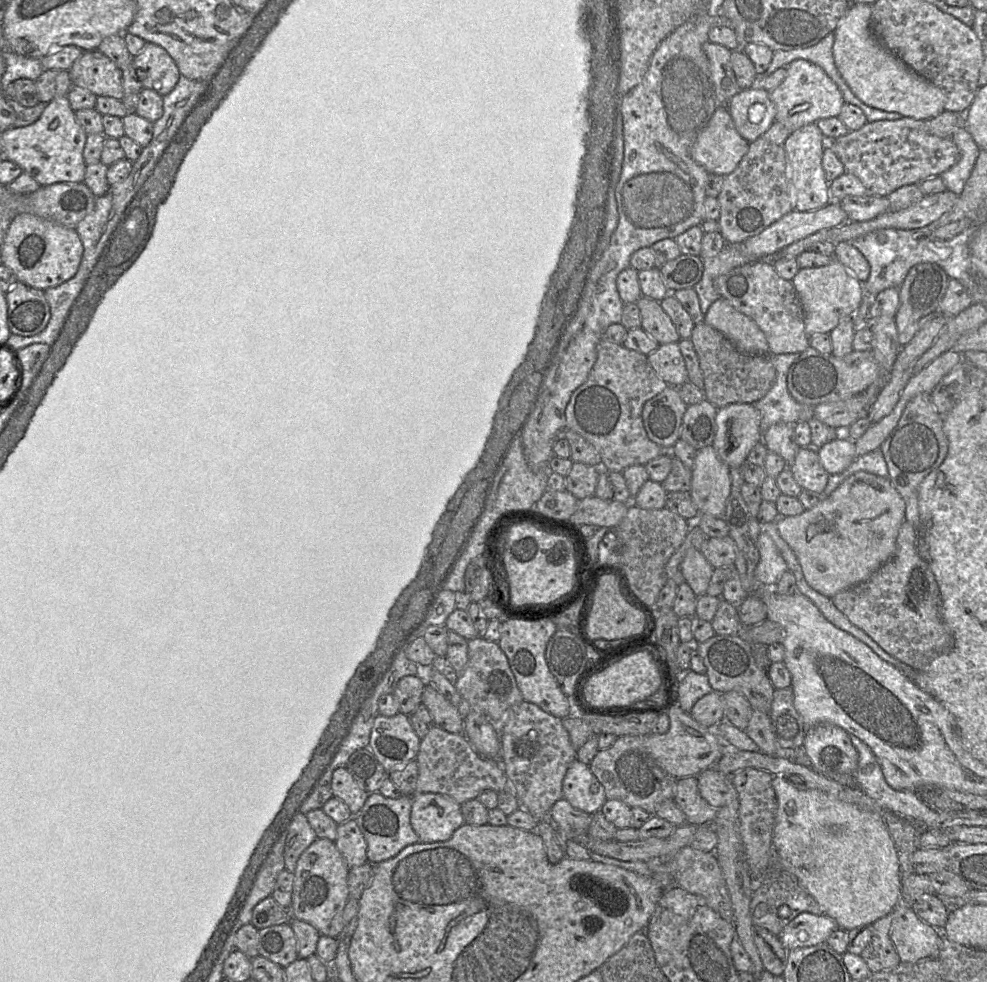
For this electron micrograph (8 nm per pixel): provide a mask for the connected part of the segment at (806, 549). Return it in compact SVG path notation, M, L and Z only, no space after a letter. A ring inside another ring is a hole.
M859 471L813 508L796 516L779 516L777 527L796 555L809 586L832 598L868 580L893 556L905 508L905 501L888 478Z

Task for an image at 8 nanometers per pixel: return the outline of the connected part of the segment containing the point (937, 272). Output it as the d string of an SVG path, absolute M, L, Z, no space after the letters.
M919 263L909 270L898 288L899 305L894 316L899 342L902 346L911 341L926 321L939 313L939 305L945 295L949 279L947 273L933 263Z

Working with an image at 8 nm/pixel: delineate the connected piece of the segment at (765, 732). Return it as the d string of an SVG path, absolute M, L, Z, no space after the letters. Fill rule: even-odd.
M753 710L744 732L766 755L788 759L793 754L792 749L782 748L777 742L771 727L769 713Z

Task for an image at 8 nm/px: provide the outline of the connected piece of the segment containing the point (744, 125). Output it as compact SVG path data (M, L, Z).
M761 87L741 90L726 105L737 132L749 143L760 138L775 121L776 107L769 92Z

